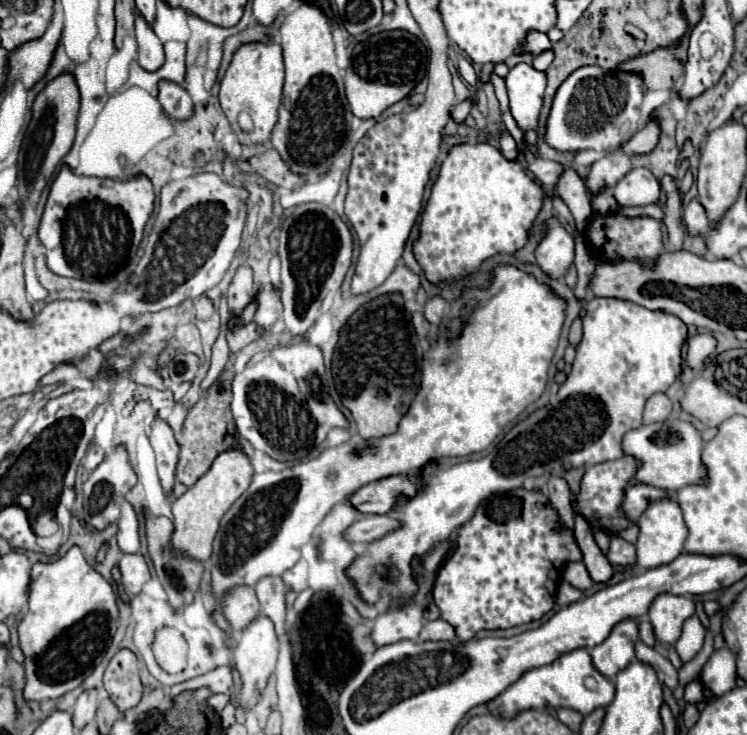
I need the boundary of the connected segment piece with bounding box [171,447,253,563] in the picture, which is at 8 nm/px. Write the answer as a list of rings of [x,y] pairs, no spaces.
[[[235,447],[233,451],[221,453],[213,461],[213,467],[193,487],[189,487],[179,499],[173,501],[171,515],[173,515],[175,529],[171,535],[171,545],[175,555],[189,557],[201,563],[205,563],[211,557],[211,547],[213,547],[217,527],[225,511],[229,511],[229,507],[247,491],[251,473],[253,469],[249,459],[241,453],[239,447]]]

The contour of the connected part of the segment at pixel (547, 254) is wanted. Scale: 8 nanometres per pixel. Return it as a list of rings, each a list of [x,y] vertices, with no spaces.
[[[557,217],[547,223],[547,235],[541,239],[535,257],[549,279],[561,279],[573,265],[573,237]]]

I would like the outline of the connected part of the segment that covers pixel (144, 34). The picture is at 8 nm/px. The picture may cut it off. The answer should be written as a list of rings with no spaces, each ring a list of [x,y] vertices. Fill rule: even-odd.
[[[137,17],[137,21],[135,21],[135,37],[137,37],[137,45],[139,45],[137,63],[145,71],[157,71],[165,63],[163,45],[157,39],[157,35],[153,33],[153,29],[141,17]]]

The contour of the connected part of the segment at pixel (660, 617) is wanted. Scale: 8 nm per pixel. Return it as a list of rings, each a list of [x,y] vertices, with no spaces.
[[[659,595],[649,607],[649,619],[655,631],[655,639],[665,645],[675,645],[681,637],[681,625],[695,613],[695,603],[689,597]]]

